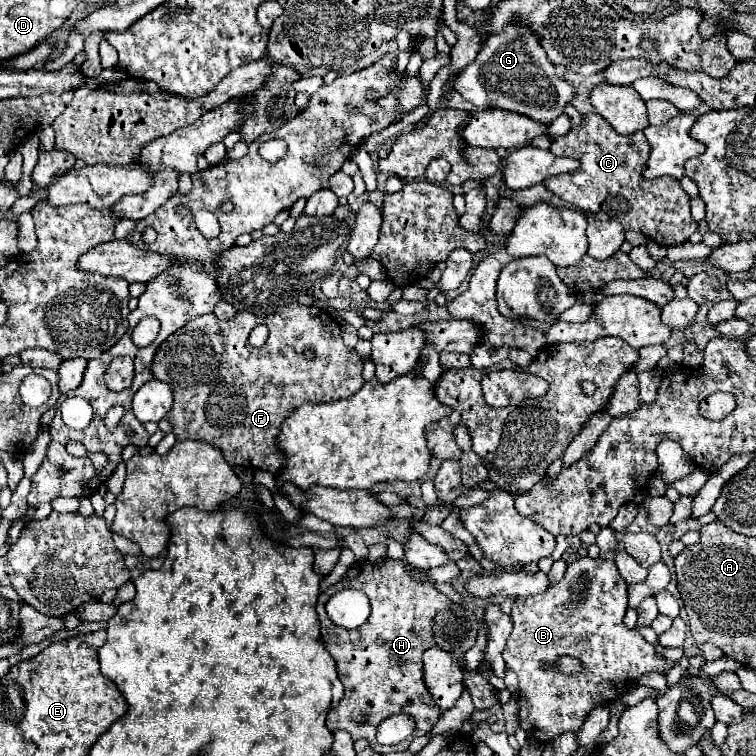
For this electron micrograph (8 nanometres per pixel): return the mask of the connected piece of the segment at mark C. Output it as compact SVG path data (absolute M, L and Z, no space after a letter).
M584 113L580 127L570 129L562 137L554 137L550 151L558 157L580 159L580 169L574 173L554 175L544 185L560 195L566 203L576 205L582 211L604 211L622 223L624 231L640 231L658 245L672 247L682 245L698 229L698 223L690 213L690 195L682 189L674 177L644 179L644 163L650 155L650 143L642 131L632 135L616 135L604 119L596 113Z

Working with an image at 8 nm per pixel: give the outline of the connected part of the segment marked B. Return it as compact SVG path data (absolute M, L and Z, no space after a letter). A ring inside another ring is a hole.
M582 557L576 563L568 565L566 575L556 585L550 585L548 591L540 595L520 597L516 599L512 617L514 617L514 629L512 635L506 641L506 649L502 653L506 665L518 675L520 679L520 699L518 699L518 719L520 727L526 731L528 739L538 743L548 743L556 739L558 735L566 731L580 731L586 717L592 709L606 705L614 701L616 697L624 695L630 683L638 683L640 677L650 673L668 673L672 667L678 665L678 661L660 657L638 631L630 631L624 627L622 619L628 609L628 593L626 593L626 581L618 573L614 561L610 559L590 559ZM560 655L572 655L578 657L584 665L586 675L568 677L558 675L554 669L554 661Z

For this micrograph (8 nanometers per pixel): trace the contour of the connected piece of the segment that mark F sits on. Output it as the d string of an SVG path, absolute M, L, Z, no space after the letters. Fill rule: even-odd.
M296 303L268 317L258 317L242 309L230 321L220 321L212 313L192 319L158 347L152 361L152 377L168 383L174 393L174 403L166 419L170 421L172 433L178 441L206 441L220 449L224 459L232 467L254 467L280 473L286 465L286 457L278 447L278 433L282 429L284 419L288 419L302 403L328 403L354 395L364 385L362 367L364 365L358 353L344 345L340 335L340 323L330 313L318 307L306 307ZM260 323L270 329L270 337L260 349L256 349L250 347L248 335ZM310 347L314 351L314 357L306 359L304 353Z

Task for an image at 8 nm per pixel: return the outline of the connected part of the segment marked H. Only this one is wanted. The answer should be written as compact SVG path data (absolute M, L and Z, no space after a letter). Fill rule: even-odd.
M384 557L382 561L356 561L346 575L324 593L320 593L316 611L322 625L322 637L328 653L336 659L338 677L344 685L344 697L340 705L330 711L326 725L330 731L348 731L352 739L366 739L378 753L406 751L406 747L420 735L428 735L436 725L442 709L432 699L424 683L422 653L436 645L434 641L434 617L440 611L452 607L452 601L436 589L436 583L426 577L428 571L412 567L406 559L396 561ZM342 589L362 589L372 605L368 621L358 629L344 629L334 625L326 615L326 601ZM394 713L408 713L416 719L416 731L398 745L384 747L376 741L376 727L382 719Z

